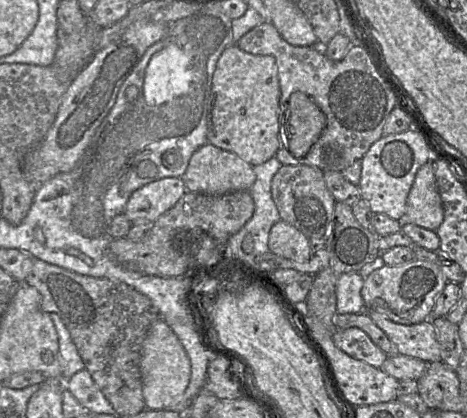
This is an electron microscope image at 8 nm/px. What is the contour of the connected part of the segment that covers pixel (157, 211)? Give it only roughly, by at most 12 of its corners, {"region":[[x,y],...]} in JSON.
{"region":[[182,178],[151,182],[132,193],[131,222],[156,221],[186,192]]}

